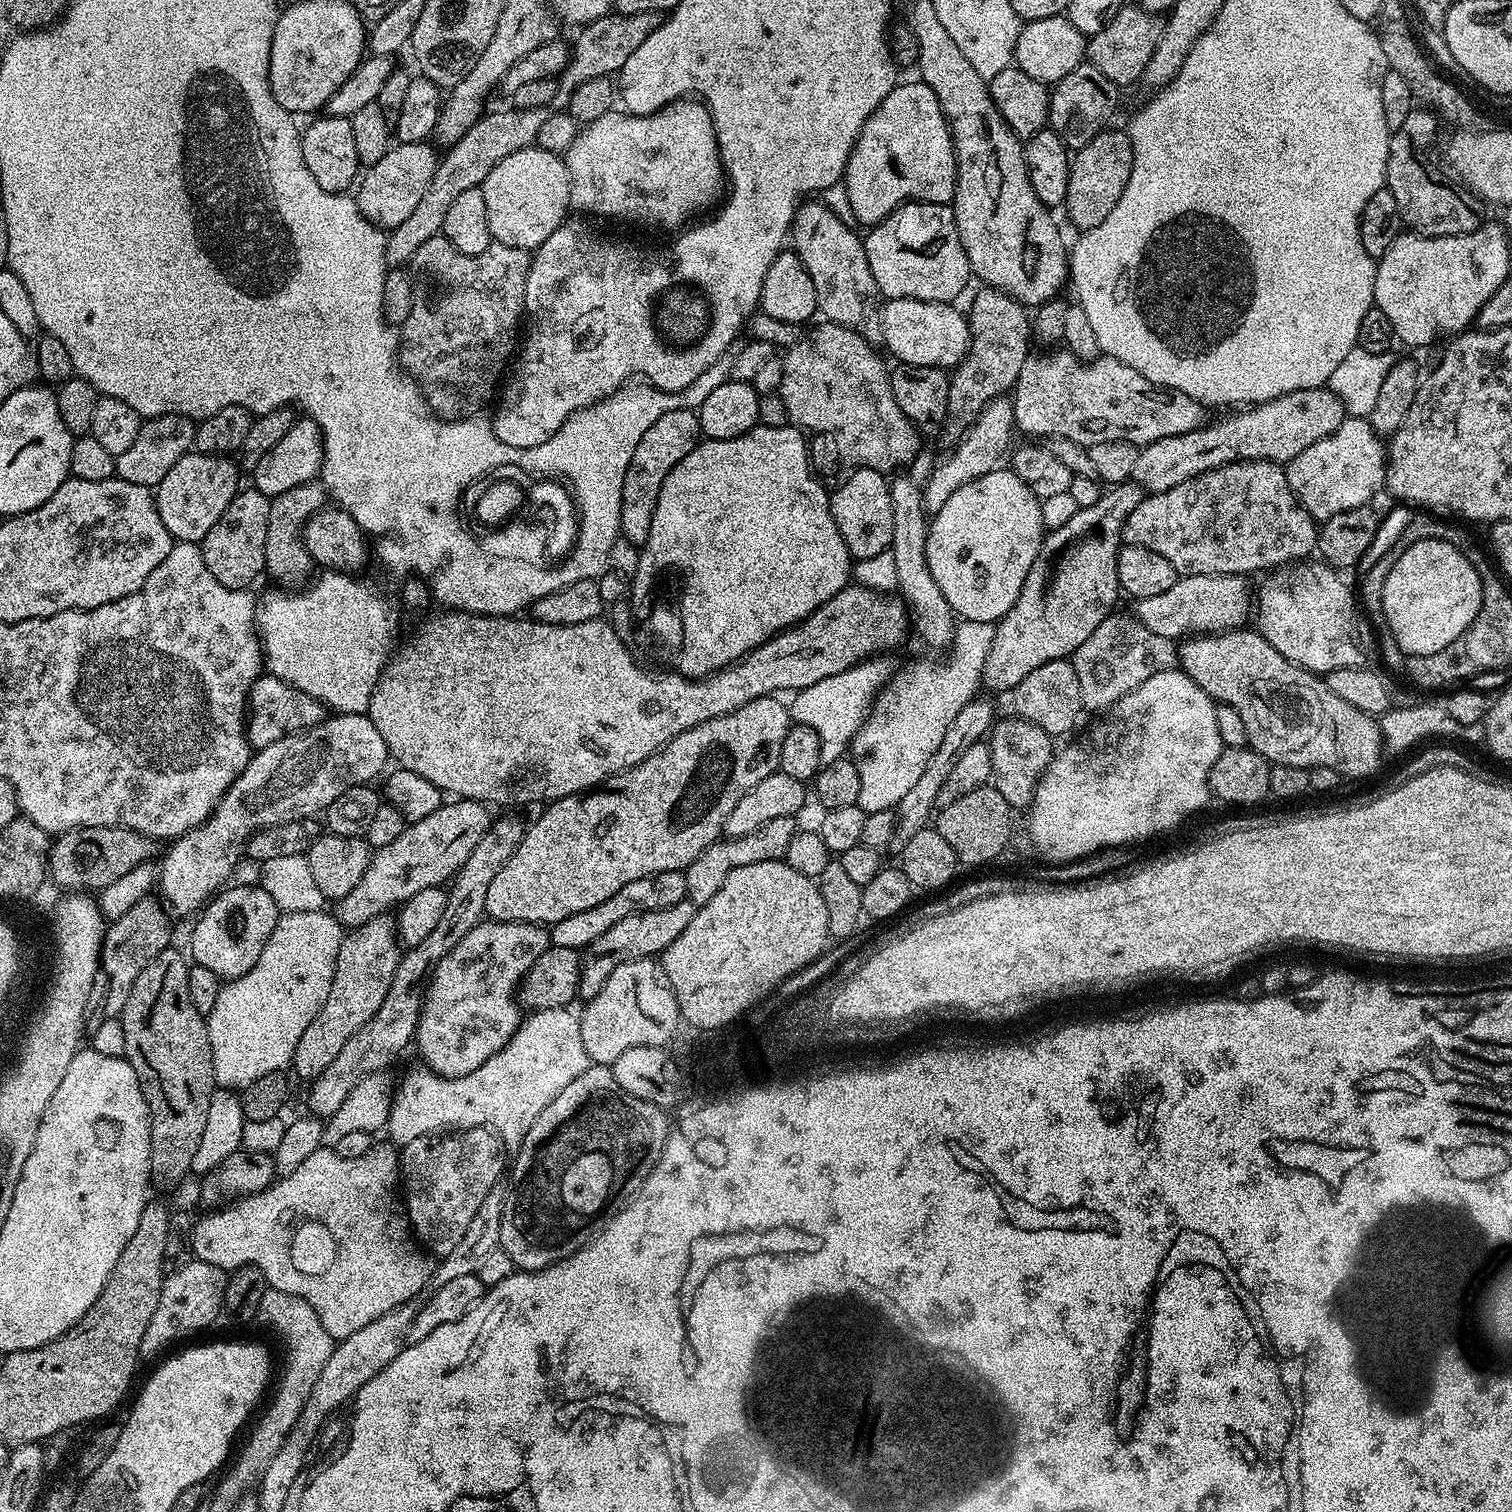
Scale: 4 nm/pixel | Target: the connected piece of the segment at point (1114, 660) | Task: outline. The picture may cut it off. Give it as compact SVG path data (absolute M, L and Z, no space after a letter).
M1109 614L1098 630L1094 630L1094 634L1090 634L1090 638L1086 638L1086 642L1082 642L1070 657L1074 674L1078 674L1080 702L1085 709L1107 710L1114 702L1142 686L1146 678L1175 669L1178 664L1178 648L1169 637L1146 630L1135 615L1116 615Z

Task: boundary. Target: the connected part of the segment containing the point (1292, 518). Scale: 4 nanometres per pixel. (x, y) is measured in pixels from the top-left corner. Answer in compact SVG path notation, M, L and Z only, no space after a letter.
M1236 460L1232 464L1227 464L1221 468L1211 468L1209 472L1203 472L1201 476L1190 478L1178 486L1174 486L1165 492L1154 492L1145 495L1144 500L1131 512L1124 520L1122 529L1122 540L1124 544L1137 544L1146 546L1146 550L1154 550L1154 554L1162 554L1170 566L1174 566L1177 577L1182 576L1243 576L1247 577L1248 572L1260 572L1265 570L1276 570L1281 566L1291 565L1293 562L1303 561L1311 557L1317 551L1318 524L1313 520L1312 515L1300 505L1296 500L1296 495L1290 490L1288 485L1288 473L1281 465L1269 460Z

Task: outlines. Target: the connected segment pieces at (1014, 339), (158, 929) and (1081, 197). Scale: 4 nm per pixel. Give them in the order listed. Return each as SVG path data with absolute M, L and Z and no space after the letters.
M980 286L976 297L972 300L972 309L967 309L966 319L968 328L972 332L972 340L968 343L968 352L964 355L964 361L956 365L950 372L950 402L948 403L948 418L939 433L938 439L947 446L955 446L960 443L968 427L982 414L982 410L991 400L1011 393L1016 386L1016 379L1022 370L1022 362L1030 354L1028 339L1032 340L1033 325L1030 323L1030 312L1023 304L1019 304L1010 294L1006 294L997 288Z
M148 895L130 910L130 914L122 914L104 933L104 947L100 949L100 967L102 969L102 988L104 984L104 1013L108 1018L119 1017L126 1006L126 998L130 998L130 990L134 990L134 982L138 982L138 974L162 954L173 943L172 928L164 917L165 909L158 903L157 897Z
M1100 131L1092 141L1075 149L1070 160L1066 198L1062 208L1068 211L1067 223L1081 233L1089 232L1094 226L1106 222L1110 210L1118 206L1122 190L1126 190L1126 182L1130 182L1130 170L1134 166L1132 143L1127 131L1110 131Z

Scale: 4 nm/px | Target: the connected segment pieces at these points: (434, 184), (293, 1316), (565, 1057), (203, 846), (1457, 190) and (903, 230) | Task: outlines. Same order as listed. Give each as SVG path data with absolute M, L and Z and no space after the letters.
M505 106L501 112L485 111L458 142L454 142L439 157L436 165L434 178L430 178L430 186L422 194L422 199L418 206L414 206L414 211L408 215L406 222L402 222L397 228L391 229L387 233L388 245L384 251L384 262L388 266L404 266L412 259L412 255L430 238L441 235L446 222L446 210L454 206L454 198L462 194L462 190L481 187L484 179L510 154L514 154L523 148L530 148L536 144L538 126L546 122L550 114L548 108L514 108Z
M265 1289L259 1302L257 1319L270 1326L284 1340L286 1356L272 1401L267 1404L253 1424L244 1448L237 1462L234 1463L234 1469L239 1477L248 1480L257 1479L282 1446L285 1436L293 1428L336 1345L332 1335L322 1326L321 1319L315 1314L314 1308L297 1295L286 1294L276 1289Z
M571 1007L551 1008L541 1012L532 1012L521 1023L516 1033L506 1042L504 1048L498 1050L488 1061L482 1062L478 1070L458 1078L446 1078L429 1070L427 1066L412 1068L400 1080L400 1085L395 1085L392 1097L392 1109L388 1115L386 1132L393 1136L391 1139L397 1145L403 1146L414 1142L419 1136L433 1134L447 1134L453 1130L465 1128L488 1128L500 1137L501 1145L505 1149L519 1149L526 1138L530 1126L534 1126L534 1118L550 1106L550 1102L578 1074L582 1074L590 1066L586 1046L582 1046L582 1034L577 1013Z
M359 712L329 715L321 724L283 736L278 742L259 749L248 761L242 774L228 787L223 798L216 803L212 815L198 827L175 837L169 843L172 844L169 848L167 845L158 864L158 892L162 900L164 895L163 903L169 909L172 907L180 916L191 917L199 913L204 905L231 881L228 879L231 878L240 856L242 860L245 855L245 845L253 834L261 832L263 828L278 826L282 822L307 820L323 813L349 788L375 781L375 776L379 777L385 771L384 763L389 763L389 760L388 747L386 742L382 742L382 734L378 734L378 726L374 726L368 715Z
M1413 110L1410 118L1388 137L1388 174L1386 187L1398 202L1400 219L1405 229L1418 236L1461 236L1480 227L1480 197L1459 183L1447 180L1436 169L1428 151L1436 140L1437 117L1428 110Z
M905 202L899 208L895 208L885 220L871 225L867 232L868 236L863 237L866 262L870 262L870 274L874 274L874 282L881 297L888 300L929 300L943 304L955 301L955 296L967 286L968 276L970 280L968 259L949 205Z

